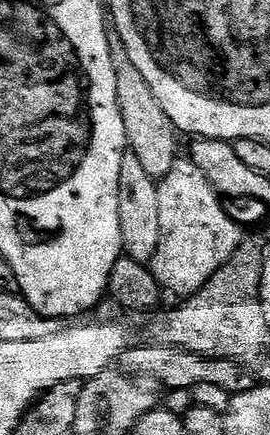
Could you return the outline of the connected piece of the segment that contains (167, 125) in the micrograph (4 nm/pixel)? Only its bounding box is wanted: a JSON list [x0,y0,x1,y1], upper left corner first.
[107,31,180,182]

